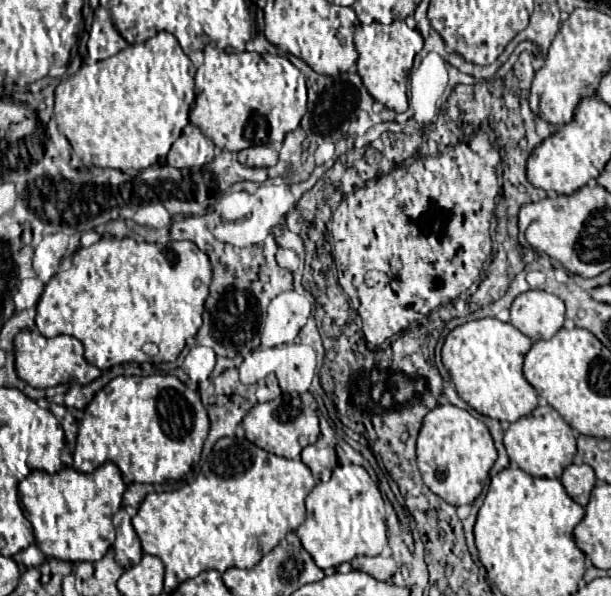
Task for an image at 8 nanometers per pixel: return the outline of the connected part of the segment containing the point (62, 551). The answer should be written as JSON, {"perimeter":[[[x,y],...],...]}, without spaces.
{"perimeter":[[[107,462],[91,474],[75,472],[69,466],[57,474],[35,470],[19,484],[19,494],[23,514],[33,526],[39,550],[47,558],[73,564],[101,560],[113,546],[115,528],[111,518],[121,508],[126,488],[119,468]]]}

